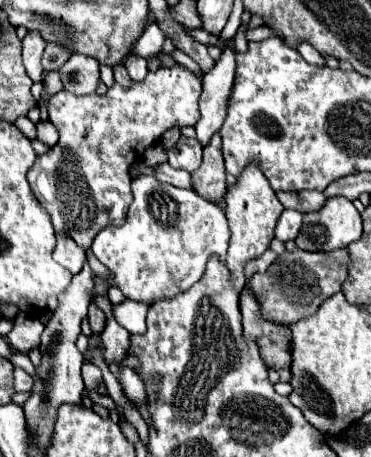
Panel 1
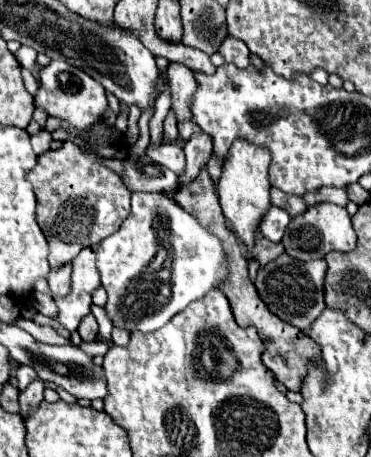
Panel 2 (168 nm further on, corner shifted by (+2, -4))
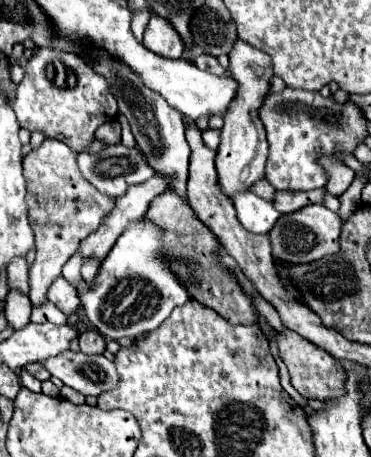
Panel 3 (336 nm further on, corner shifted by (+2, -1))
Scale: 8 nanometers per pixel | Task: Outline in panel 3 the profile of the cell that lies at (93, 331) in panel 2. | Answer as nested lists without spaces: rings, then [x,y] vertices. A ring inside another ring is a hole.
[[[88,329],[88,331],[82,331],[80,333],[80,351],[88,353],[88,355],[96,355],[96,353],[104,353],[104,337],[94,331],[94,329]]]

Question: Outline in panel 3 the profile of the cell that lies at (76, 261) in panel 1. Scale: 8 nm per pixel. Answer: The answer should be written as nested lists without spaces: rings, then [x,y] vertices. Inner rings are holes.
[[[60,275],[48,289],[48,301],[52,301],[54,305],[58,305],[58,309],[66,315],[74,313],[78,307],[80,307],[80,299],[78,299],[78,293],[76,289]]]

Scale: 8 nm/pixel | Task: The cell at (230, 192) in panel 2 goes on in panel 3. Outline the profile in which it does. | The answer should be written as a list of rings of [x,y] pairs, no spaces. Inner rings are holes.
[[[236,39],[230,51],[228,71],[232,73],[232,77],[240,81],[240,93],[236,95],[232,109],[228,109],[228,117],[224,117],[220,147],[216,153],[216,171],[218,171],[218,185],[222,193],[234,197],[236,193],[250,191],[250,187],[256,181],[264,179],[264,165],[270,153],[270,145],[264,133],[264,125],[260,125],[260,119],[256,117],[256,105],[260,105],[264,93],[270,91],[270,77],[274,73],[272,73],[270,57],[240,39]]]

